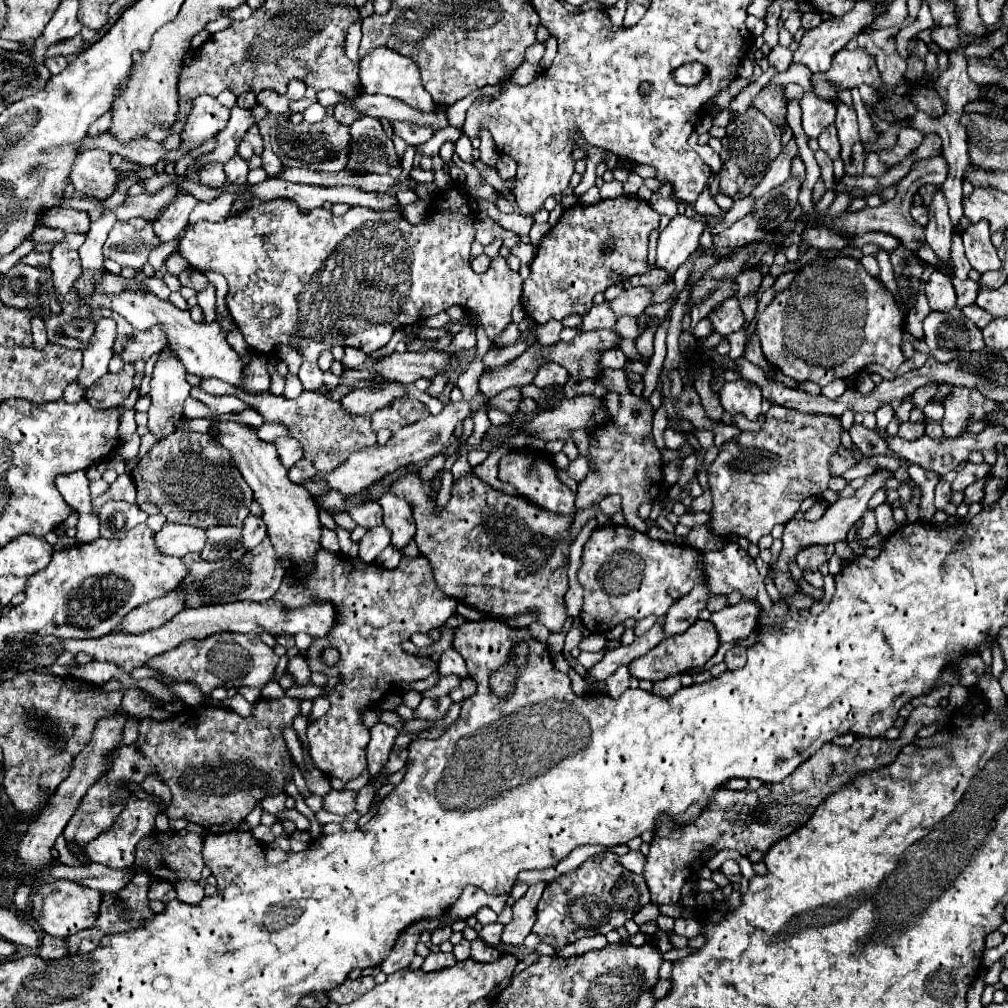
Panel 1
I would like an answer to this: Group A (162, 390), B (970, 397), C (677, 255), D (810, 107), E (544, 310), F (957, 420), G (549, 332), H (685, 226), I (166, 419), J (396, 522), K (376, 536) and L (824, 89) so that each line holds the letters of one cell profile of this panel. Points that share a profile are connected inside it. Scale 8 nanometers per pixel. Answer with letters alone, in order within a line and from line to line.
A I
B F
C H
D
E
G
J
K
L

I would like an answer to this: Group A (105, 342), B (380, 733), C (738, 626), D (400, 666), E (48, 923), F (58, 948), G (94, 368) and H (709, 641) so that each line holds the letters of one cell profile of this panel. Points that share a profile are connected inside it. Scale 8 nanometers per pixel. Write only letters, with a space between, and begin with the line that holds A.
A G
B
C
D
E
F
H

